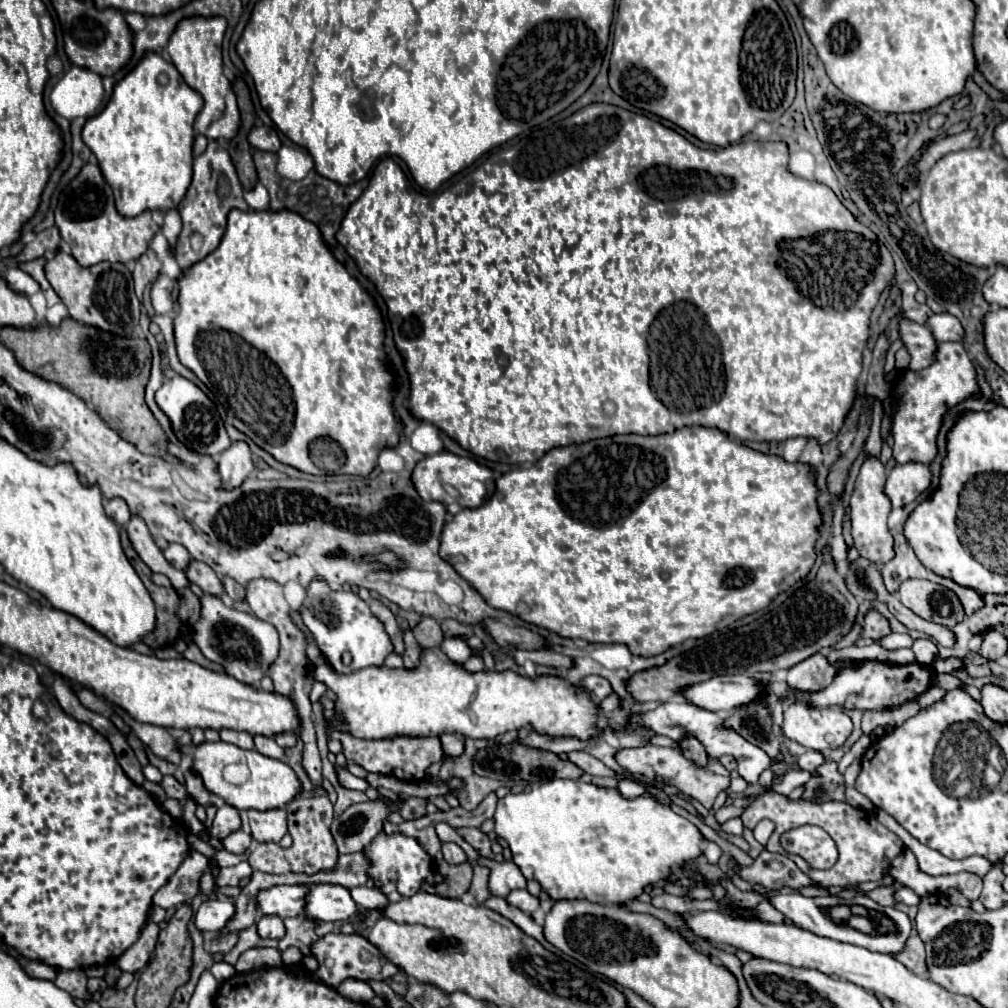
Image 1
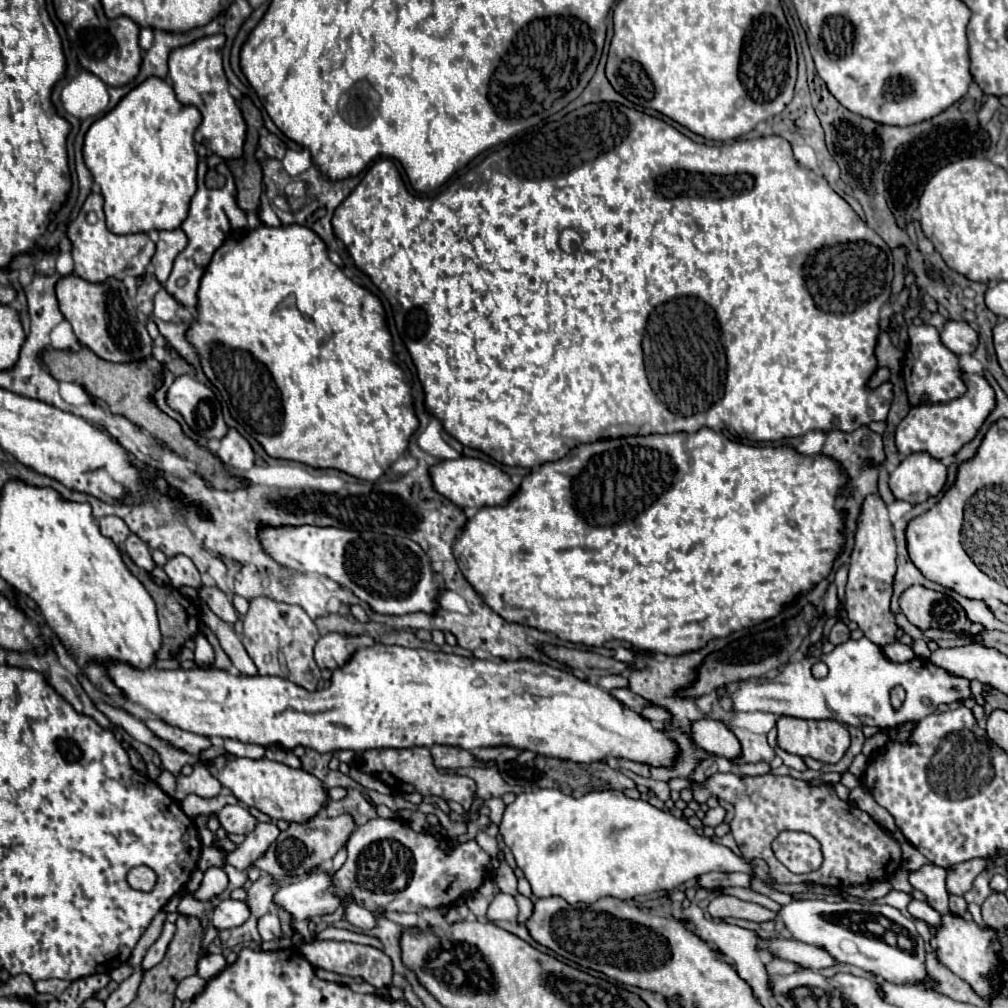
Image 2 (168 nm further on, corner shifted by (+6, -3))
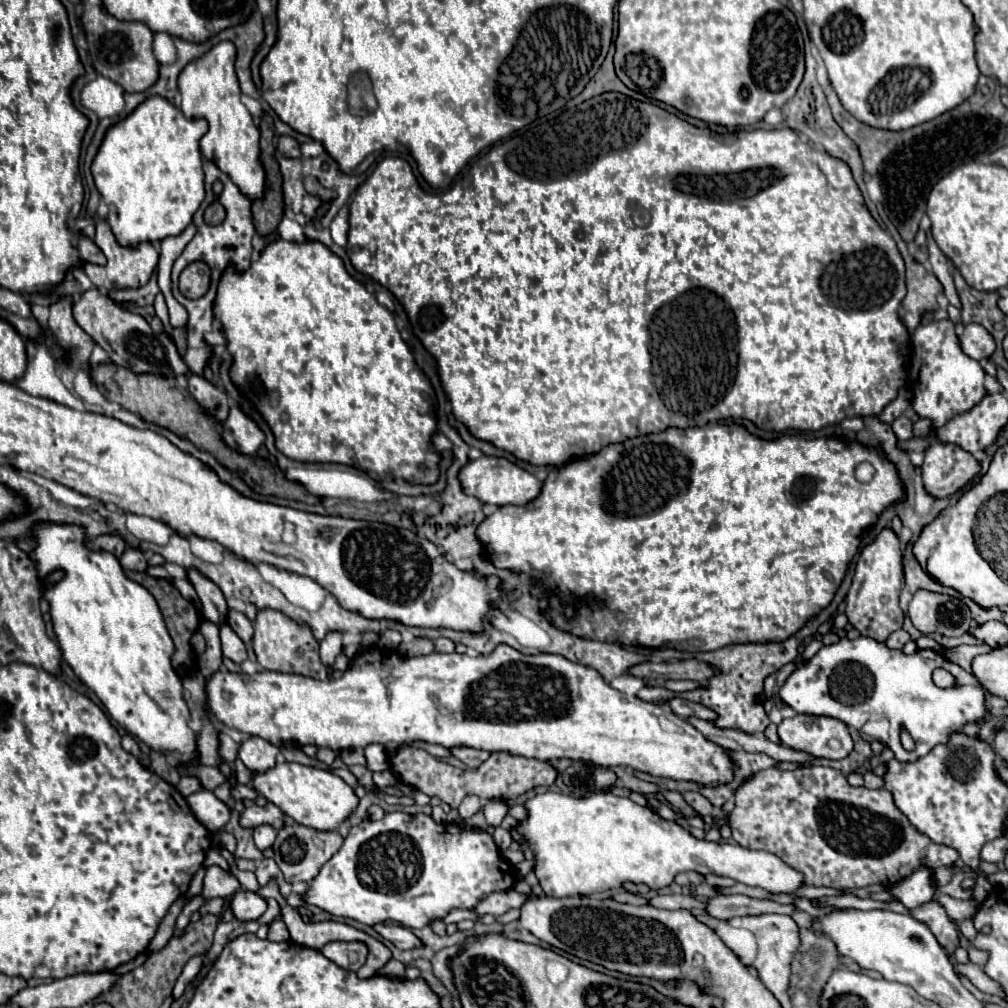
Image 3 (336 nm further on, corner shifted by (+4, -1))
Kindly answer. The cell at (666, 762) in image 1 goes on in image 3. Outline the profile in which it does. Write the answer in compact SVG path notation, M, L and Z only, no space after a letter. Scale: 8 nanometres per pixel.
M806 766L798 770L770 768L758 772L738 788L736 806L728 824L732 828L732 838L740 846L776 854L792 868L804 872L808 886L830 886L840 890L866 888L872 884L894 886L920 866L936 870L938 866L954 866L958 862L958 852L954 848L928 840L928 836L916 832L916 828L908 824L908 818L896 808L892 794L886 788L854 788L846 782L842 772L828 766Z

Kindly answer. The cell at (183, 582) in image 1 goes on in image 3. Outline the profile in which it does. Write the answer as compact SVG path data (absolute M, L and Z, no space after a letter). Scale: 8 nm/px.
M128 548L122 554L120 564L122 564L124 570L136 570L136 572L144 572L148 568L148 562L146 562L144 554L140 550L132 550L132 548Z

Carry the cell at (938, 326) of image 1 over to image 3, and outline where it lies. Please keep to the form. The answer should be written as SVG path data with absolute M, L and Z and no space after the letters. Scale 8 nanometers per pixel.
M980 324L964 326L960 344L962 344L964 354L968 354L974 360L982 360L982 350L984 350L984 358L990 358L992 352L996 350L996 342L992 340L992 334Z

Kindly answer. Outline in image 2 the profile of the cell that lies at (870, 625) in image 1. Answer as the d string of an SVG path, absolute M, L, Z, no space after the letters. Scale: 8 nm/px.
M868 494L862 502L858 528L854 536L854 550L850 556L850 572L846 584L846 614L858 628L878 646L888 646L896 640L896 618L890 612L892 580L896 572L896 542L888 508L880 494Z

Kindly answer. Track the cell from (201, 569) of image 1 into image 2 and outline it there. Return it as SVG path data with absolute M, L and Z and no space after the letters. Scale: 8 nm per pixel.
M202 586L198 588L198 596L208 604L208 608L218 616L222 618L224 622L228 624L234 624L238 620L238 614L232 606L232 600L222 592L218 590L216 586Z

